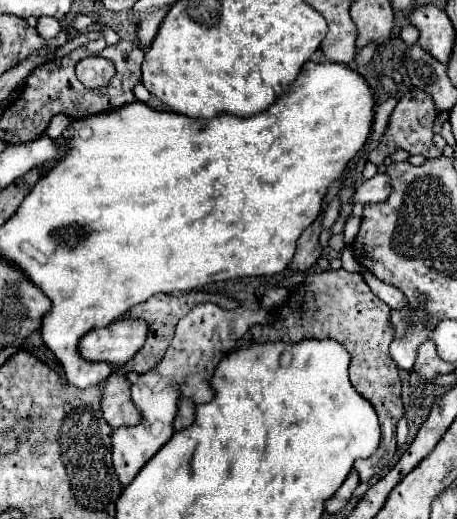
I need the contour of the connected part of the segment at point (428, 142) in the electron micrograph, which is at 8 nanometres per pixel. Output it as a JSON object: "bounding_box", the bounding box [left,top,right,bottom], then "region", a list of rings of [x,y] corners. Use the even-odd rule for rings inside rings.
{"bounding_box":[371,87,441,165],"region":[[[415,87],[409,89],[409,91],[399,99],[397,107],[393,109],[393,113],[391,113],[391,117],[389,117],[387,131],[385,131],[385,135],[383,135],[383,139],[381,139],[381,145],[379,145],[377,151],[371,153],[371,161],[379,165],[379,163],[385,161],[385,157],[393,155],[397,149],[403,149],[403,151],[407,151],[409,155],[423,155],[425,159],[435,159],[435,157],[439,157],[439,155],[441,155],[441,149],[437,149],[437,147],[433,145],[433,139],[431,139],[431,137],[433,137],[431,127],[433,127],[435,117],[437,117],[437,111],[435,111],[435,107],[433,107],[431,97],[429,97],[427,93],[415,89]]]}

